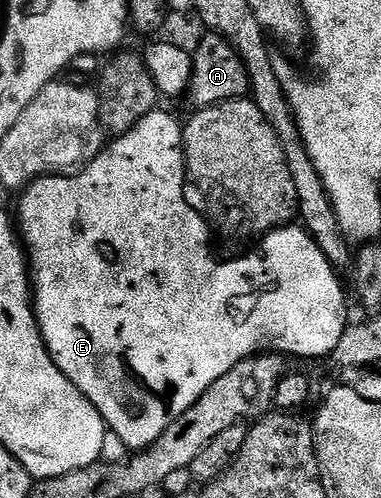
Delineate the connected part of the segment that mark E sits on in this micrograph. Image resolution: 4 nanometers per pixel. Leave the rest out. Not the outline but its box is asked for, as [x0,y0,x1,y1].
[16,108,348,452]

